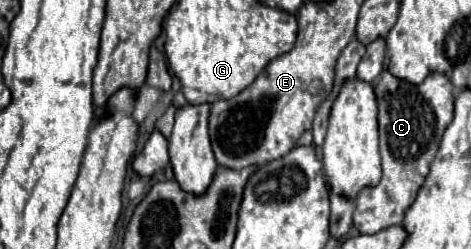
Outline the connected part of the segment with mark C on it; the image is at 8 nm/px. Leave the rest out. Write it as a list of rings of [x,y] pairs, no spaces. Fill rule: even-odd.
[[[384,69],[372,87],[378,99],[382,179],[376,187],[362,189],[354,201],[354,227],[360,233],[378,233],[386,227],[402,225],[404,211],[414,203],[420,187],[424,185],[440,139],[454,115],[454,85],[444,73],[432,73],[424,83],[414,85],[404,79],[396,79],[388,69]]]

